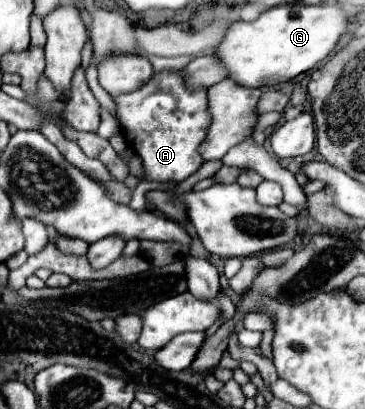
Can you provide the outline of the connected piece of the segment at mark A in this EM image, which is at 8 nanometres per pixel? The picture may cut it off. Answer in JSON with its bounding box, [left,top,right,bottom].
[113,71,211,183]

